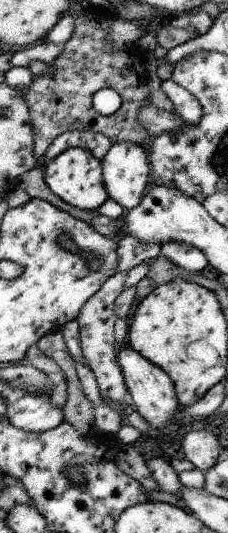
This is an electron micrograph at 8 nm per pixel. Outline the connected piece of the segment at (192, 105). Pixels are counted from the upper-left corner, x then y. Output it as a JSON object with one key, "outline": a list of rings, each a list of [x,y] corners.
{"outline":[[[172,78],[162,80],[161,88],[173,102],[175,111],[186,124],[197,126],[202,119],[203,109],[199,99]]]}

